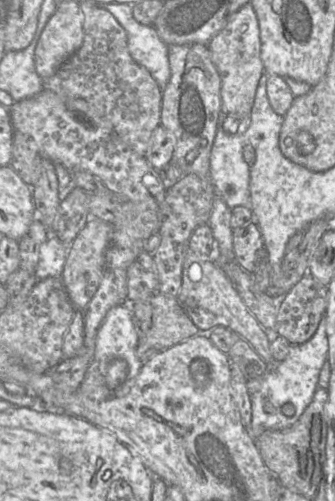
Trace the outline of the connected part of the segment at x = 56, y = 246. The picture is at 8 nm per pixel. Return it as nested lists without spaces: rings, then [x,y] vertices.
[[[50,235],[40,247],[39,263],[35,270],[37,281],[48,277],[61,278],[70,246]]]

